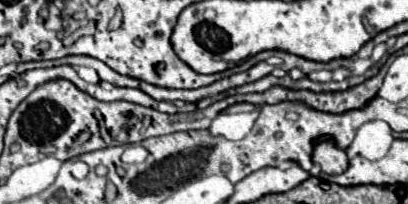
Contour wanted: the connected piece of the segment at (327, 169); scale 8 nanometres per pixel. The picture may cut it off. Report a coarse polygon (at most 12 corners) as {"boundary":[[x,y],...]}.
{"boundary":[[330,139],[314,147],[312,161],[326,175],[348,169],[348,157]]}

